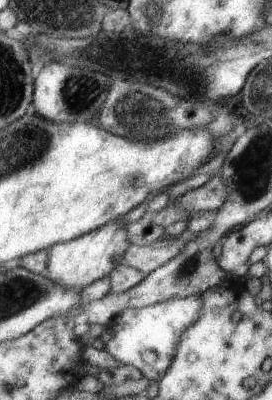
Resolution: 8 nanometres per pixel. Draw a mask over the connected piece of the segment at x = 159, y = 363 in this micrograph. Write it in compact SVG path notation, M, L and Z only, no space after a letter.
M194 294L143 308L126 309L115 319L115 333L107 341L105 350L121 365L135 366L144 377L157 379L171 366L181 335L199 319L203 303L202 295Z

